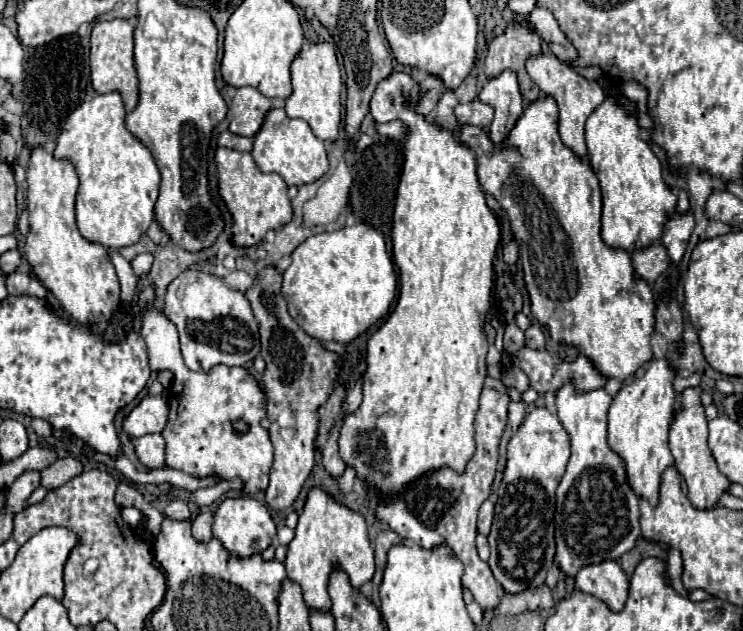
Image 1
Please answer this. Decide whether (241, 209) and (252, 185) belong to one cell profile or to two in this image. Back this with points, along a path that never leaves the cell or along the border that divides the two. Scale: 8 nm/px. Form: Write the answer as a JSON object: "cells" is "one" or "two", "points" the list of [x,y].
{"cells":"one","points":[[243,196]]}

